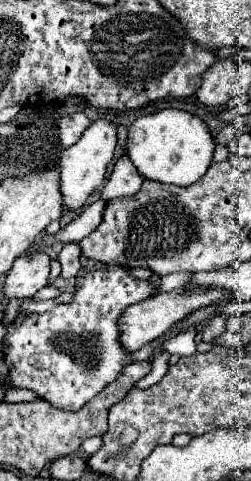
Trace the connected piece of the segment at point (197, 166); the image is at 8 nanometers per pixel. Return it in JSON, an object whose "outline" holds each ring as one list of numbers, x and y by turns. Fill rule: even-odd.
{"outline":[[160,110,154,114,140,116,128,128,126,138,126,156,134,162,136,170,146,180,156,180,162,184,174,186,190,186,194,184,208,166,212,164,214,140,210,136,208,126,198,118,184,110]]}

